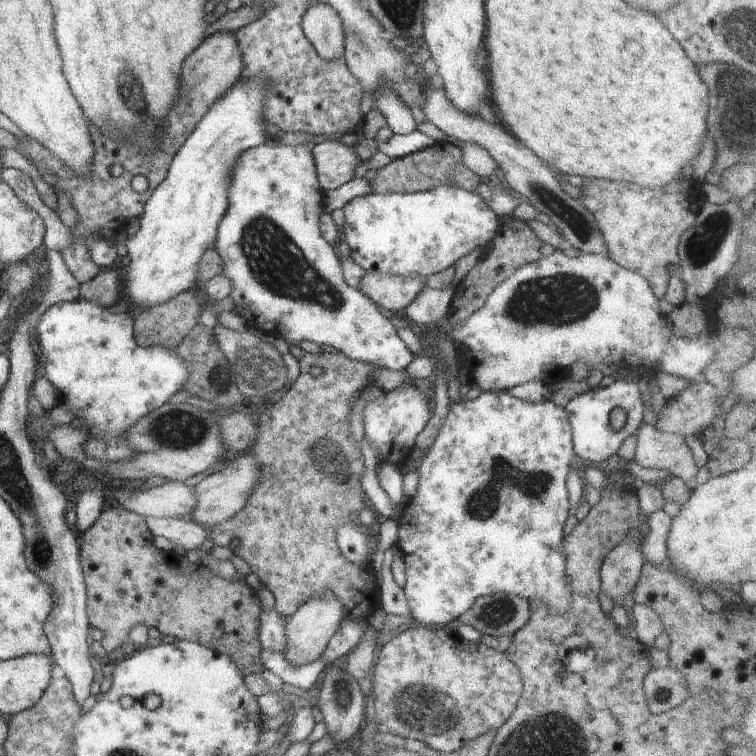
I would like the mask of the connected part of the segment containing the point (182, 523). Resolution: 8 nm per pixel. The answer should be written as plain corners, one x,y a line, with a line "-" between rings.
154,518
146,519
147,528
154,536
164,536
173,545
172,548
183,546
188,552
201,547
208,536
202,525
190,518

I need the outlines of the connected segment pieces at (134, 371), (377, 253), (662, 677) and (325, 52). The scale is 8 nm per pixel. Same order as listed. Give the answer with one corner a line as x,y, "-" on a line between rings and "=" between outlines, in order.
78,298
75,301
69,303
60,303
51,306
45,310
40,322
37,324
35,337
42,345
43,354
46,358
46,374
45,377
53,384
59,392
57,400
66,400
70,404
70,410
76,414
76,418
82,418
84,422
88,420
88,428
92,432
92,436
88,440
92,442
85,443
85,451
95,459
102,459
103,461
116,461
122,460
133,455
133,451
127,446
123,440
124,428
132,426
136,420
140,420
144,414
148,414
153,408
158,408
166,402
171,402
172,398
180,389
183,388
183,384
187,381
188,371
185,364
180,360
180,357
175,353
175,350
165,349
164,347
141,347
136,341
134,336
133,319
134,314
132,312
126,312
118,314
118,312
110,312
108,307
100,306
99,304
=
437,186
431,191
420,191
419,193
392,193
383,195
370,192
368,195
353,198
346,206
343,206
342,210
344,211
344,225
341,231
345,234
345,241
350,247
351,257
356,261
356,264
361,266
366,273
376,271
378,274
397,275
400,277
418,276
425,278
448,267
452,267
457,260
460,260
462,256
466,256
466,254
470,254
478,246
485,248
485,246
490,244
491,240
494,239
494,233
499,228
497,214
484,203
484,200
480,198
477,192
471,193
464,189
449,186
=
674,666
651,669
643,678
649,712
657,715
681,705
688,698
684,675
=
318,1
310,5
303,14
301,27
323,59
339,59
345,53
342,19
329,4

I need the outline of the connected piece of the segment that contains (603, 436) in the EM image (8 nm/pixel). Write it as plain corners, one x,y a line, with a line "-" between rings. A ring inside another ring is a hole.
616,379
611,386
600,387
598,385
564,404
563,409
566,411
571,424
572,444
576,459
579,461
588,459
592,462
606,461
607,458
617,453
628,436
636,433
642,423
628,420
620,430
614,430
608,419
613,408
622,406
624,400
630,402
630,390
634,390
632,384
626,384
626,382
620,382
619,379

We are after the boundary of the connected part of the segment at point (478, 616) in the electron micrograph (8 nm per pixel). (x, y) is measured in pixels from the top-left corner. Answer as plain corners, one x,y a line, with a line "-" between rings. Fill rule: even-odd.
513,594
482,595
457,618
457,623
472,625
482,635
512,637
530,616
529,602

